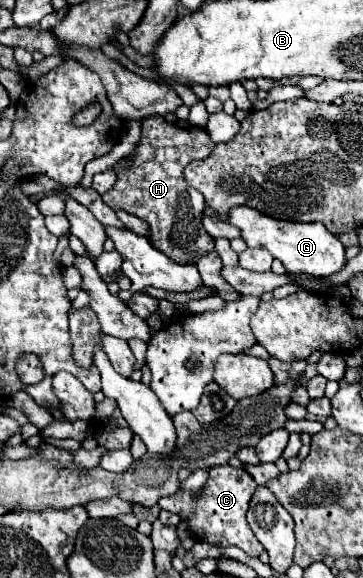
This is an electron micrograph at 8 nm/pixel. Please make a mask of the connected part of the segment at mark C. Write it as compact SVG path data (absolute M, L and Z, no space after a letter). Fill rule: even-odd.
M243 464L243 470L241 468L233 468L233 466L217 466L217 468L211 468L209 470L209 478L207 478L207 484L205 484L205 490L201 492L201 496L195 500L193 492L175 492L171 496L165 496L161 498L157 504L163 508L163 510L169 510L169 512L175 512L179 514L181 518L189 520L191 524L191 532L195 534L197 540L203 540L203 542L209 542L213 546L237 546L241 550L245 550L249 556L259 556L263 552L263 546L261 542L253 536L247 520L245 520L245 514L247 514L247 508L249 508L249 500L257 488L257 484L267 484L269 480L277 478L279 476L279 470L275 464Z

